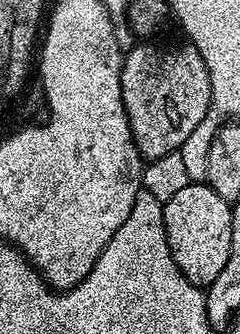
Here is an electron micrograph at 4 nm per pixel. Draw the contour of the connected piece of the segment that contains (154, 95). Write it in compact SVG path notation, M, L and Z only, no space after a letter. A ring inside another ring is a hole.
M135 44L124 55L121 63L121 87L123 88L123 104L127 108L127 116L131 124L131 132L135 144L139 148L142 159L152 160L177 152L187 136L198 127L206 116L211 104L211 76L207 64L203 64L203 56L192 44L185 46L149 46L153 44Z

